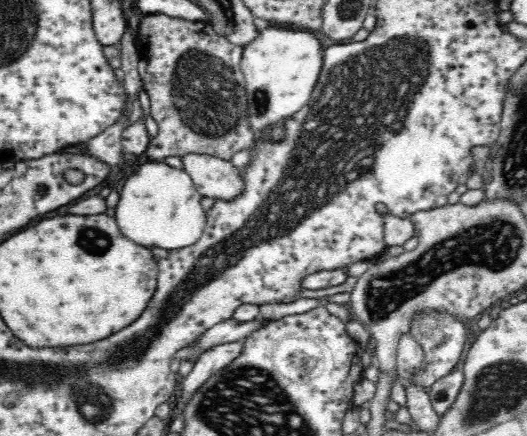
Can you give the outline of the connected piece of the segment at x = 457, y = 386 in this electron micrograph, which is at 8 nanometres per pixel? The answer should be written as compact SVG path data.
M452 371L431 383L428 392L432 407L438 417L442 417L452 407L454 400L460 393L463 381L464 374L462 372Z

